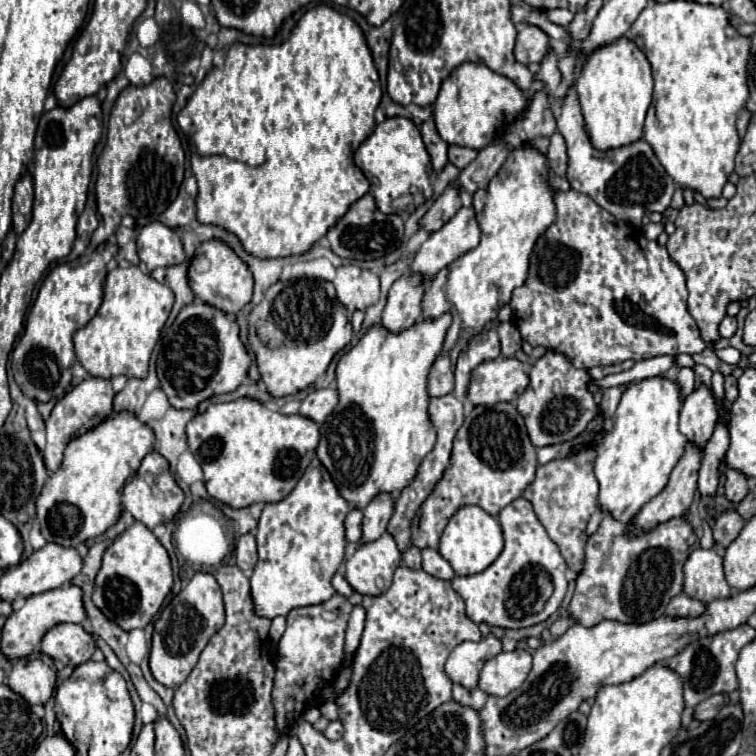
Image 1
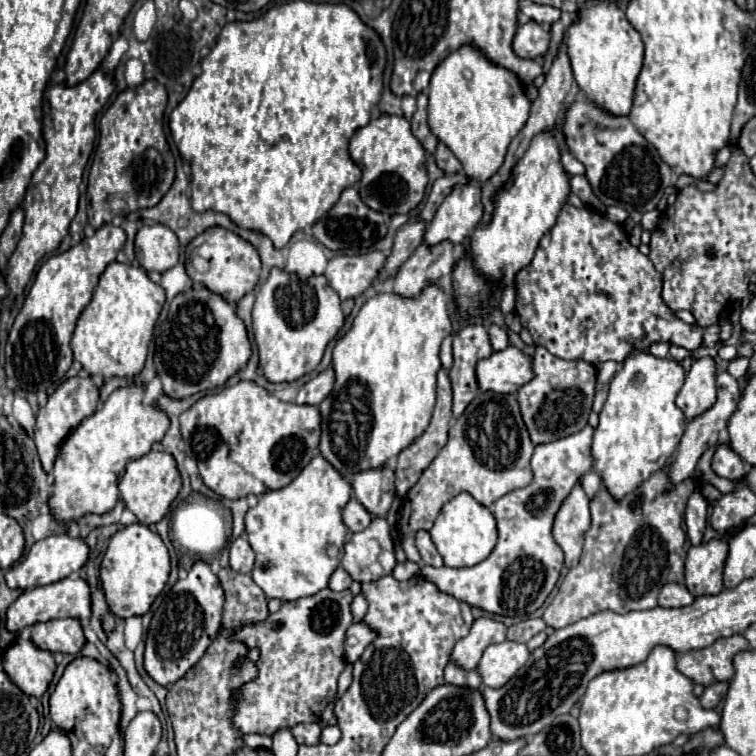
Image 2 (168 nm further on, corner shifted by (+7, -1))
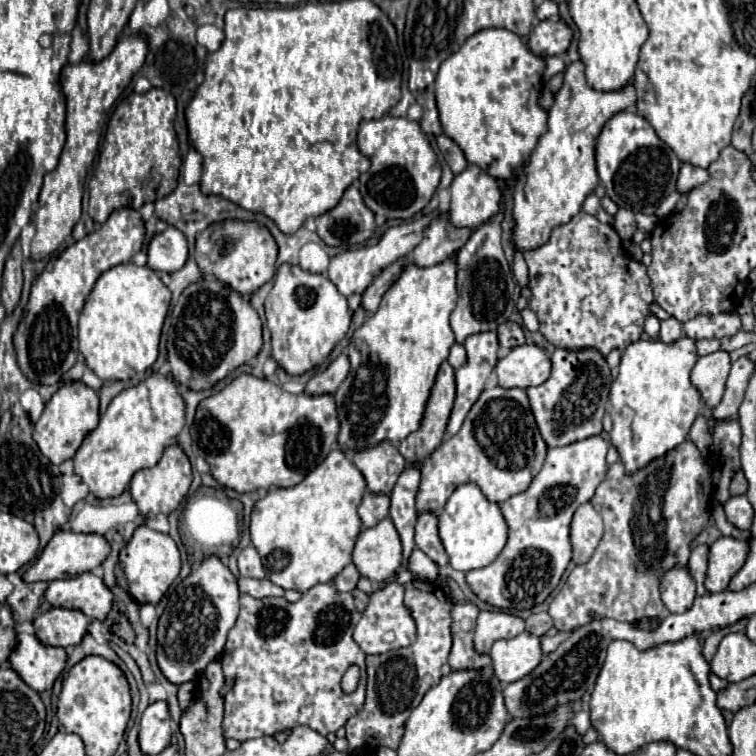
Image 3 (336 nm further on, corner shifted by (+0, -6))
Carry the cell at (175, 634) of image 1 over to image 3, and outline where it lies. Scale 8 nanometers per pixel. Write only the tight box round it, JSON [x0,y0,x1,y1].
[157,557,239,683]

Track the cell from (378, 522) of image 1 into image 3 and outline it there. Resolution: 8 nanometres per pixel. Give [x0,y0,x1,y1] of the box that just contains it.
[353,441,405,491]

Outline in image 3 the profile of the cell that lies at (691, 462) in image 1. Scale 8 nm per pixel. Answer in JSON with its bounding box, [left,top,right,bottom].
[709,355,755,427]

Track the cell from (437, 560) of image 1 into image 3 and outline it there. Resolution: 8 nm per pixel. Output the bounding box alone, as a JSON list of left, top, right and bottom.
[415,511,447,565]

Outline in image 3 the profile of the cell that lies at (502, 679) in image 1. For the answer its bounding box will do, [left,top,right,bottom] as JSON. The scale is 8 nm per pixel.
[491,631,541,683]

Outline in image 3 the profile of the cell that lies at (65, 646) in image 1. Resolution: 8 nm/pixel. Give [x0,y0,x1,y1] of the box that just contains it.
[33,607,91,647]

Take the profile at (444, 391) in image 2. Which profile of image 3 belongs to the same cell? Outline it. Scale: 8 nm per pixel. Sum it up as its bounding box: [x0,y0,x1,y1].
[399,361,457,463]

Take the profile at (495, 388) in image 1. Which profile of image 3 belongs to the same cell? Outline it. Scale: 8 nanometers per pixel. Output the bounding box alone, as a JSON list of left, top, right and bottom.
[495,343,551,389]

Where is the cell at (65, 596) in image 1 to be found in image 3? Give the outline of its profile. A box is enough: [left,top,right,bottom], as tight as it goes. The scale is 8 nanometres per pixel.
[45,573,113,621]

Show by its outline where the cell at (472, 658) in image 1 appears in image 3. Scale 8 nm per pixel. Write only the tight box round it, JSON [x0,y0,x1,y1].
[475,611,525,653]

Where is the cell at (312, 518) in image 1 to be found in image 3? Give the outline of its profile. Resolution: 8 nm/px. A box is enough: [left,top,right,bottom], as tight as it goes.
[251,449,367,593]

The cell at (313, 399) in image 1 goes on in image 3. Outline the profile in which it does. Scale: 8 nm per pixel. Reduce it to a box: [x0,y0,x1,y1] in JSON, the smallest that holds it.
[305,353,349,395]

